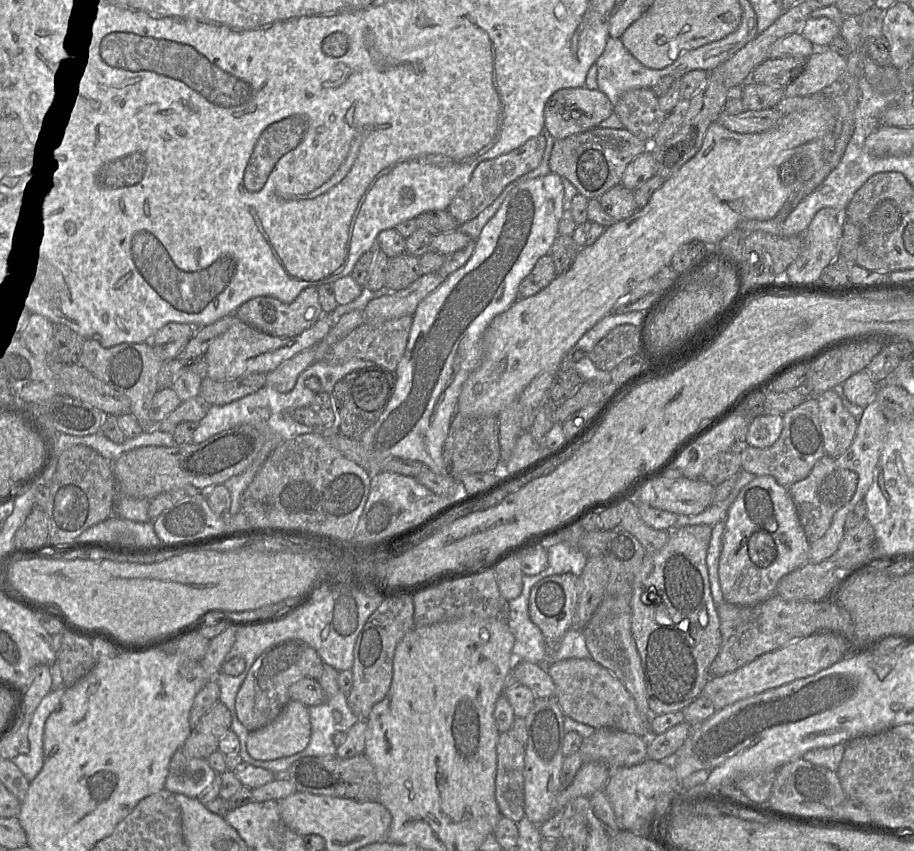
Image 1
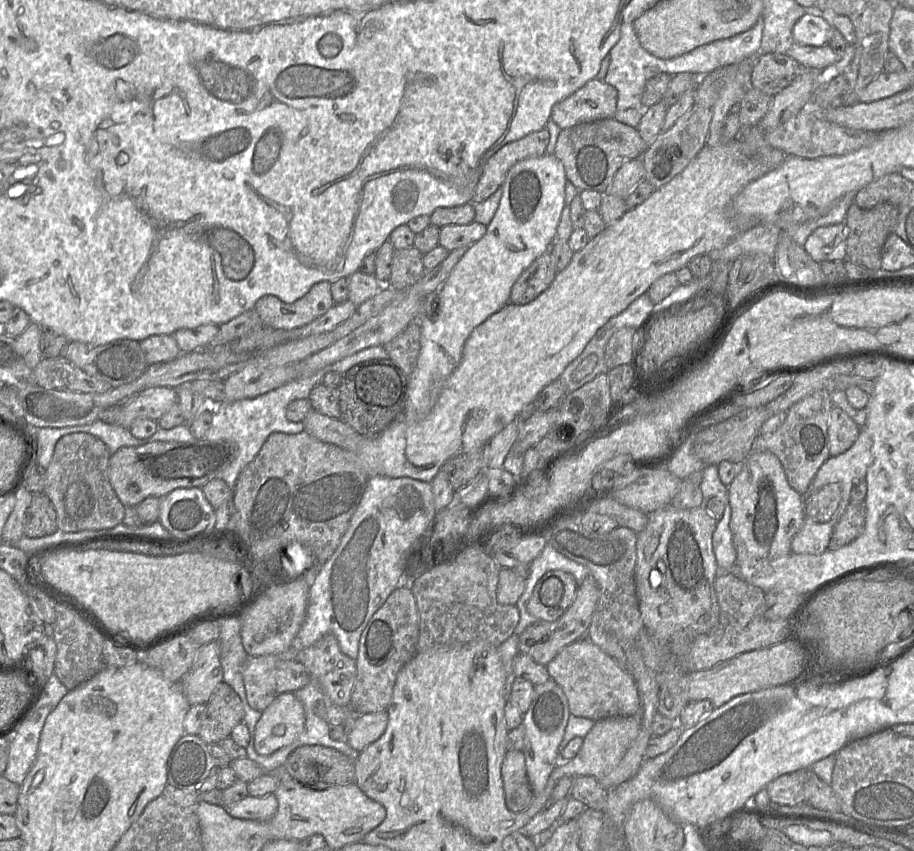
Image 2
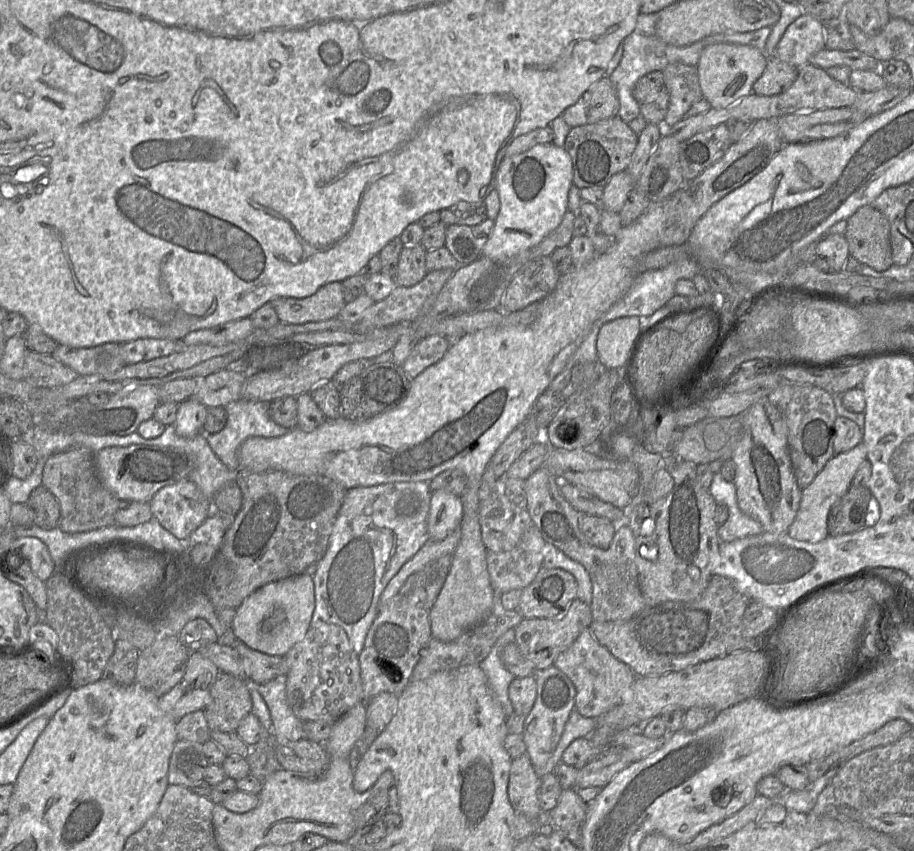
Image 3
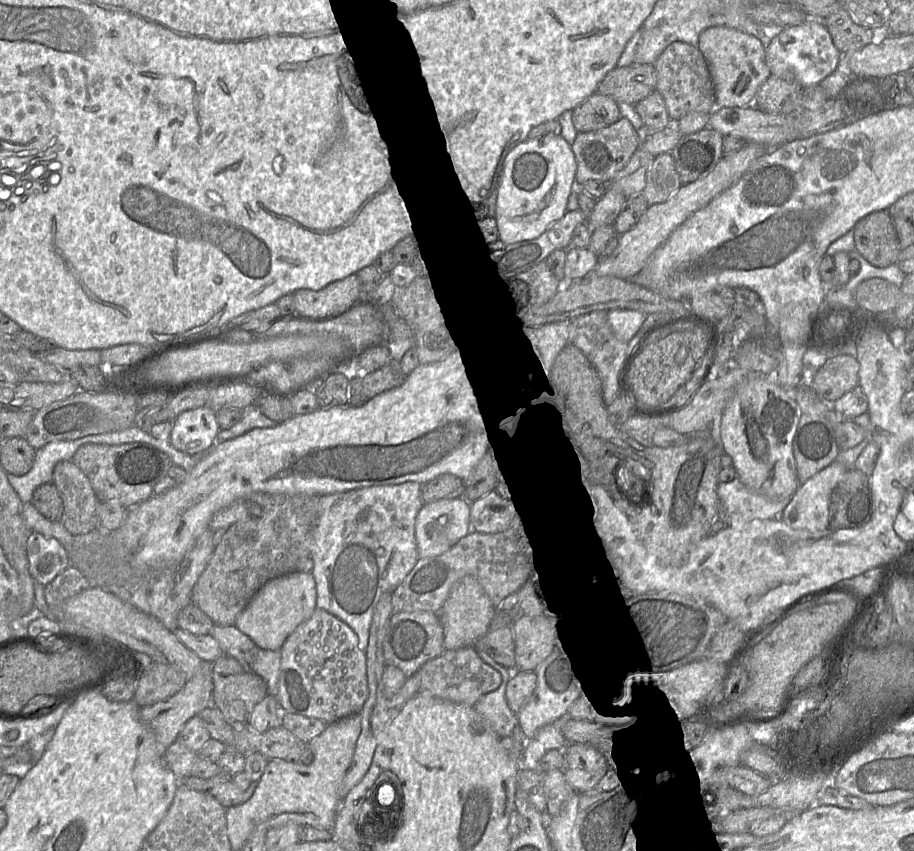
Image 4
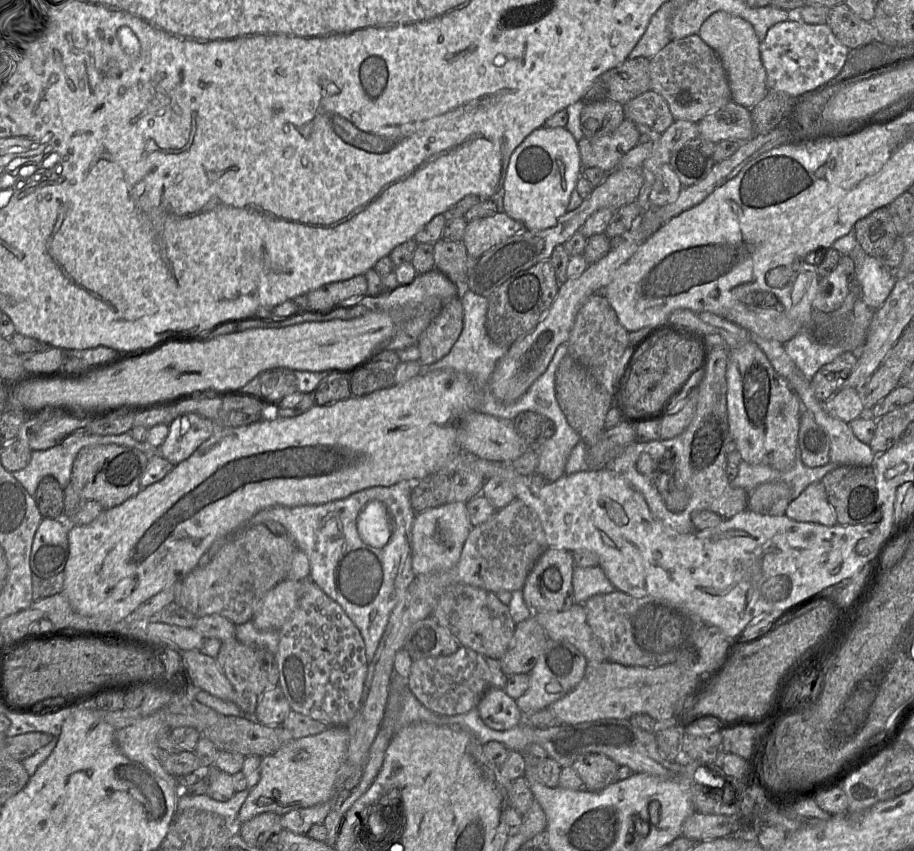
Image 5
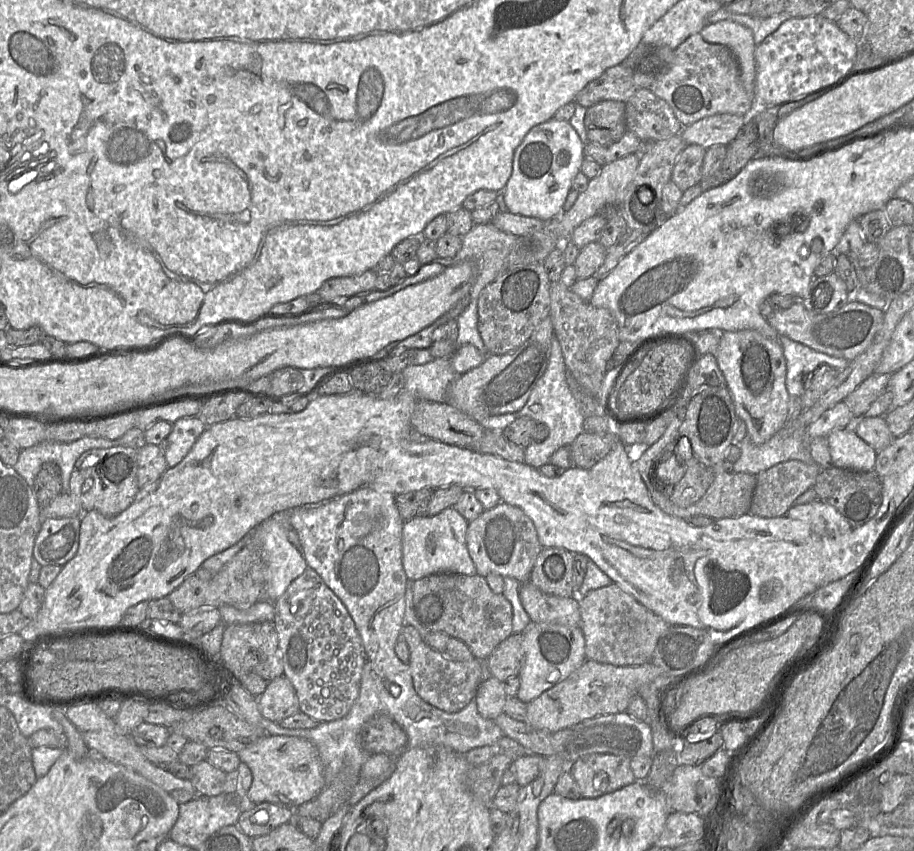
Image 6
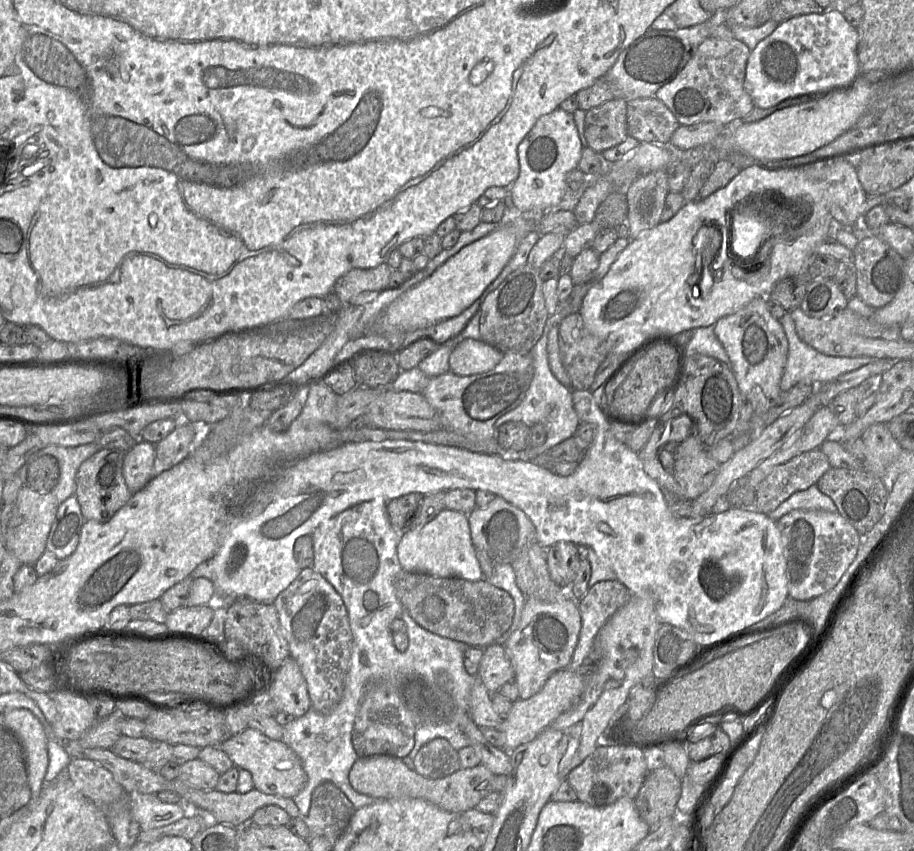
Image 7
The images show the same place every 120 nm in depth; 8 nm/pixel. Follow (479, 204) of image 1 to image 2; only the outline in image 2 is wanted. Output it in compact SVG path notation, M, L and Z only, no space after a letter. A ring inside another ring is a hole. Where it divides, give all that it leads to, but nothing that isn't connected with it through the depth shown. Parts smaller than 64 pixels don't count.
M545 128L500 148L484 166L472 203L481 203L495 193L503 184L509 169L517 162L545 154L549 139L549 131Z

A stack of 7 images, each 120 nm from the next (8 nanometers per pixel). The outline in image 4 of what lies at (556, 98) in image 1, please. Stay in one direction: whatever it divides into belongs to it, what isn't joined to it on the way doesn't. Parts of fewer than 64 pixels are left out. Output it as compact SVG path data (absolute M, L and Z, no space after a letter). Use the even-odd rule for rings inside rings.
M596 92L572 111L572 122L578 132L599 130L615 123L621 117L618 103Z

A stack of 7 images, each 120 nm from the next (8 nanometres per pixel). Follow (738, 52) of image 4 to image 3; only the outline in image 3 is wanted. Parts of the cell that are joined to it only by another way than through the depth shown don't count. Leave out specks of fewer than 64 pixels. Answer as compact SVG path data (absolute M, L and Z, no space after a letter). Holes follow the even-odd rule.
M716 43L705 47L697 64L703 97L712 108L723 109L749 95L754 82L765 70L768 57L765 51L749 45Z

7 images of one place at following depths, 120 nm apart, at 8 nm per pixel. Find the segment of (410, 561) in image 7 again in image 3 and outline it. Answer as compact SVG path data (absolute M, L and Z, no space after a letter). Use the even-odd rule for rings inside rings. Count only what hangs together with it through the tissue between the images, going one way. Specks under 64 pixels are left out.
M444 490L431 492L427 518L429 539L442 540L460 526L463 505L460 496Z

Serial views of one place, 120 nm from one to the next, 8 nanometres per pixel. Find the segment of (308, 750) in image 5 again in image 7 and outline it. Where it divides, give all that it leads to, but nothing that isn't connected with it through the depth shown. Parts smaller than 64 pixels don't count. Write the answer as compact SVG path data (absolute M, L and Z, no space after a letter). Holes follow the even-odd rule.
M247 727L224 740L219 747L228 755L234 766L251 773L254 789L262 793L293 798L307 781L307 775L298 755L282 740L270 739L256 729Z

